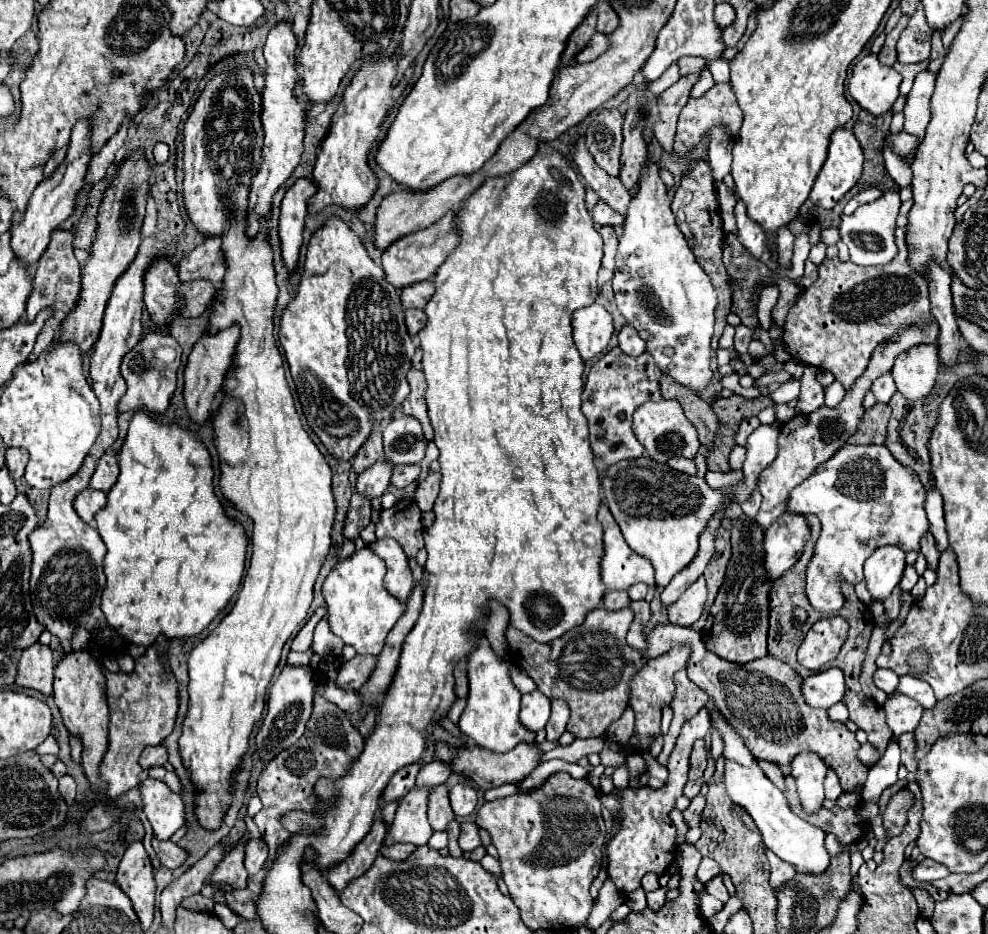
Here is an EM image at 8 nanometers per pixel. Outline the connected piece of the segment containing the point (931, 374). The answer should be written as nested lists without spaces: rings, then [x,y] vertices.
[[[929,343],[915,345],[899,353],[891,369],[891,375],[903,397],[907,397],[909,401],[919,401],[931,393],[937,379],[937,371],[939,371],[937,345]]]

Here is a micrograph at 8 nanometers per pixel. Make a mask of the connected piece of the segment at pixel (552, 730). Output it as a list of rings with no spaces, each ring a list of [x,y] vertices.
[[[553,699],[551,701],[551,717],[549,717],[547,725],[545,725],[547,741],[557,741],[561,737],[561,733],[565,731],[567,719],[569,719],[569,707],[565,705],[565,701]]]

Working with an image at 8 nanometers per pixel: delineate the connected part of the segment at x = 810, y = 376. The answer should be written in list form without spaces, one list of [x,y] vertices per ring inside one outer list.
[[[805,367],[803,379],[801,379],[801,395],[799,395],[797,407],[795,407],[799,415],[807,415],[807,413],[811,413],[823,405],[825,393],[823,393],[823,387],[817,383],[815,373],[817,373],[817,369]]]

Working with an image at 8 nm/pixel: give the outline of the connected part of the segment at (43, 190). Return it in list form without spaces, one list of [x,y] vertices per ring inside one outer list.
[[[79,121],[73,127],[71,133],[71,145],[67,149],[67,157],[65,161],[59,165],[57,175],[53,179],[45,179],[37,185],[37,189],[33,191],[25,215],[19,223],[13,223],[11,227],[11,249],[15,253],[15,257],[25,265],[25,267],[35,267],[41,253],[45,251],[45,245],[49,245],[49,237],[51,231],[57,229],[67,217],[71,217],[73,207],[75,207],[75,199],[77,193],[85,187],[85,169],[89,165],[89,125],[87,121]]]

